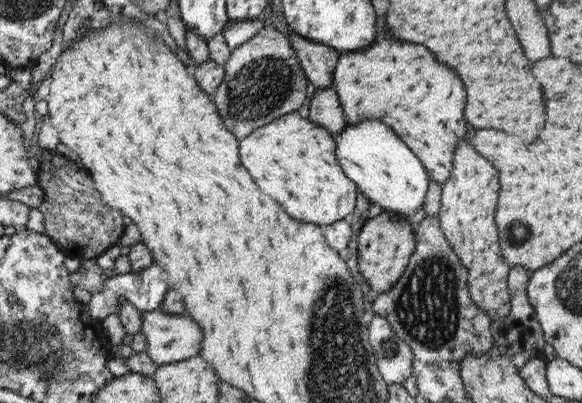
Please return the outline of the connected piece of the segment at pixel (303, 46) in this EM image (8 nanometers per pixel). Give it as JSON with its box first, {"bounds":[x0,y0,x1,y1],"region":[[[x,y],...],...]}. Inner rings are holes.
{"bounds":[289,32,338,88],"region":[[[290,32],[289,41],[294,49],[303,74],[314,88],[328,88],[333,84],[333,70],[338,60],[334,48],[310,43]]]}

